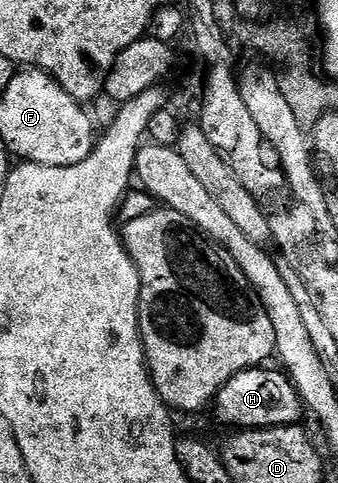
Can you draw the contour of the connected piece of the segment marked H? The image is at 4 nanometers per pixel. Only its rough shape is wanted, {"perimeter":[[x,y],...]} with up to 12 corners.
{"perimeter":[[245,368],[212,412],[234,430],[283,428],[304,416],[285,371]]}

